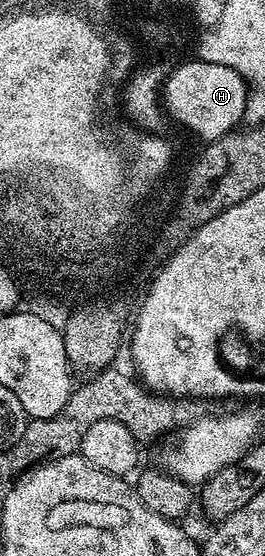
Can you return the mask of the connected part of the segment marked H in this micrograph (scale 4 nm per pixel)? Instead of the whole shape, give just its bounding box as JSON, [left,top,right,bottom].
[164,60,248,144]

